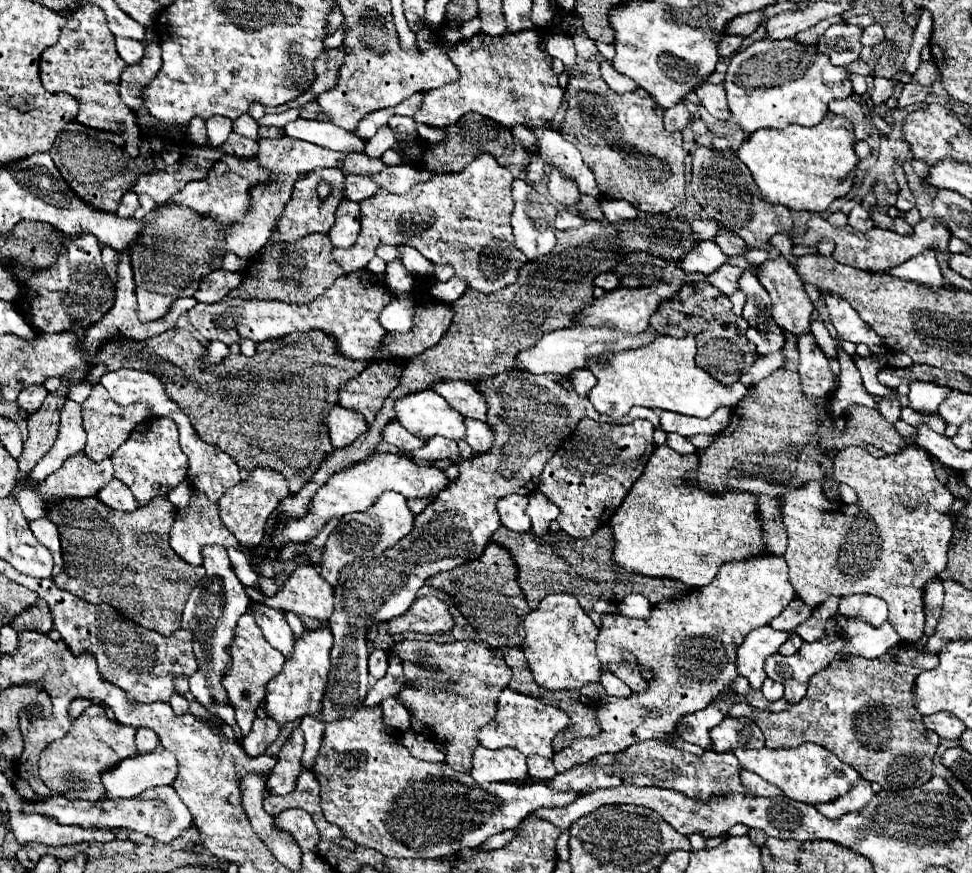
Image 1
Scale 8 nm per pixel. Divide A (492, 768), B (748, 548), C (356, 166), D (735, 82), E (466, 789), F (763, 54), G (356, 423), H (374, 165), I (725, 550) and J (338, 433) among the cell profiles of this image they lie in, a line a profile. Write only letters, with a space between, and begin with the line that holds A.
A
B I
C H
D F
E
G J

